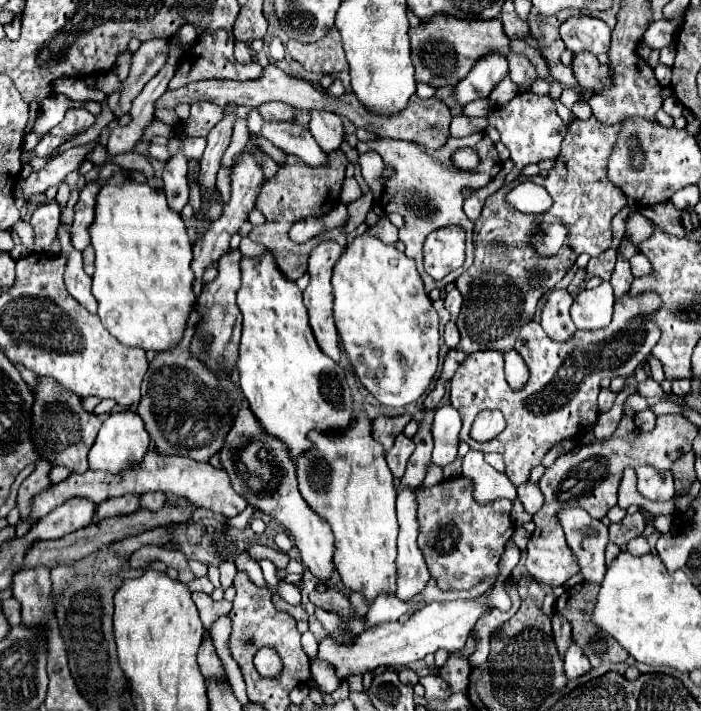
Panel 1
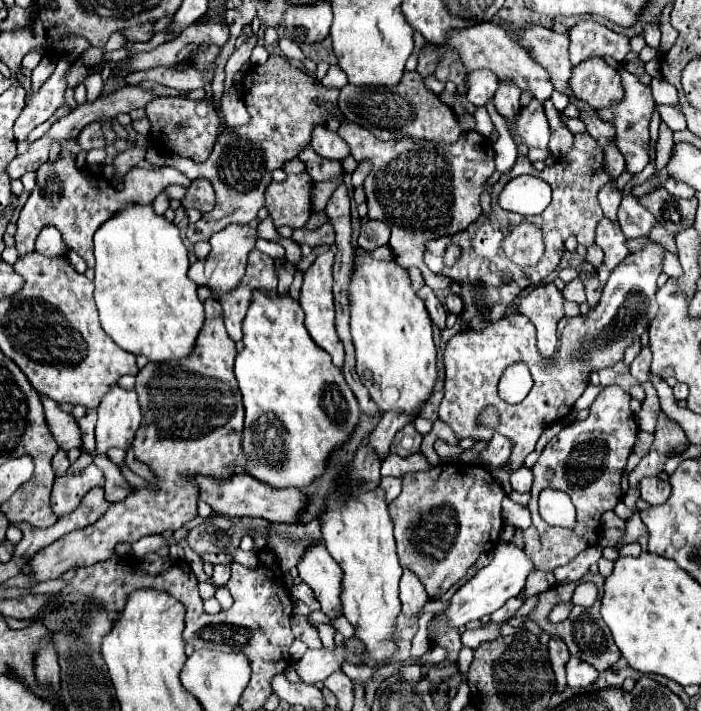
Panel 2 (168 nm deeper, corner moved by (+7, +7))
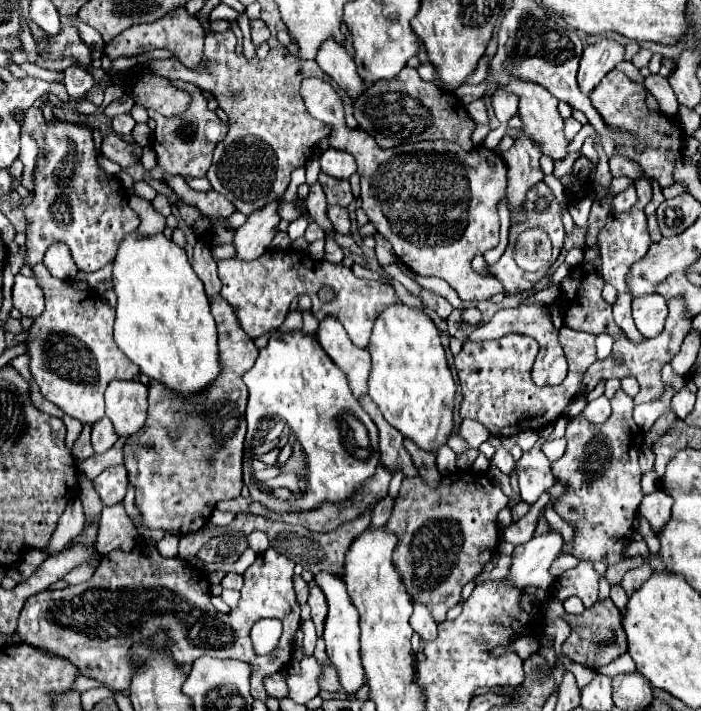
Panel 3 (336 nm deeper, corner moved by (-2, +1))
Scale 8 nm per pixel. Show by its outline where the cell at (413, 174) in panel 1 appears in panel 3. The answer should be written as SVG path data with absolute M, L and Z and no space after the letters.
M315 77L303 79L301 97L307 105L307 111L331 127L329 145L355 157L359 167L357 173L361 175L361 207L369 221L375 223L377 231L393 245L393 251L403 265L407 265L417 275L445 279L457 291L461 301L485 301L497 293L503 293L499 279L481 277L471 269L471 261L477 253L485 253L499 243L497 205L505 199L507 167L495 151L489 151L483 145L477 145L473 151L463 151L451 141L419 141L383 149L363 129L349 129L345 125L343 111L337 109L341 107L341 99L327 81Z

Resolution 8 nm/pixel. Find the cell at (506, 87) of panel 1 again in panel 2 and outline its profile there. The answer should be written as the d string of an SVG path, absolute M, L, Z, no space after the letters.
M488 99L486 109L488 109L490 117L492 117L494 127L496 127L498 133L500 133L498 141L494 143L494 149L496 149L496 171L506 173L506 171L512 169L512 165L514 165L516 157L518 157L518 149L516 149L516 143L514 143L512 135L510 135L508 129L506 129L506 121L504 121L504 119L498 115L498 111L494 109L492 99Z

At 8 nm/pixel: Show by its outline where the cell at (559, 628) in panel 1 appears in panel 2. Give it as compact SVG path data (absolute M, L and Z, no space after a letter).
M550 637L548 649L550 649L550 663L552 663L552 669L556 673L556 691L562 691L562 689L566 689L564 665L566 665L570 653L566 649L566 643L560 637Z

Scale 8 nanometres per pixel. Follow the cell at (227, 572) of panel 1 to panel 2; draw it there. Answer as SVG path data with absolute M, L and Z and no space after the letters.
M214 565L212 579L216 585L224 585L230 579L230 565Z

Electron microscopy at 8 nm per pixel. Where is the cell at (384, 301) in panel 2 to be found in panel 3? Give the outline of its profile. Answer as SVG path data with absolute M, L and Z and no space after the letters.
M405 305L387 307L375 321L369 353L373 371L369 375L369 397L377 403L391 427L411 439L419 449L437 453L447 445L453 421L455 381L445 359L439 329L421 309Z

